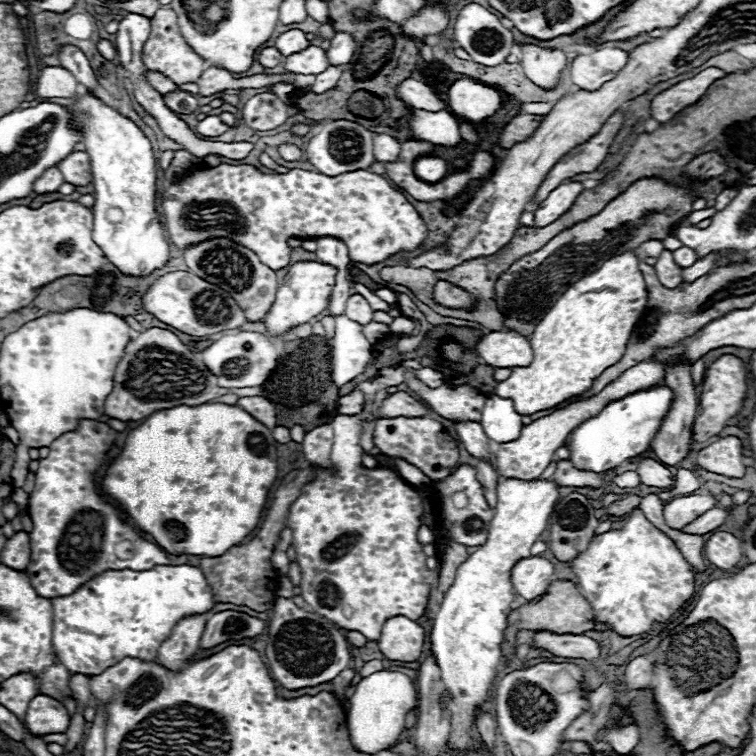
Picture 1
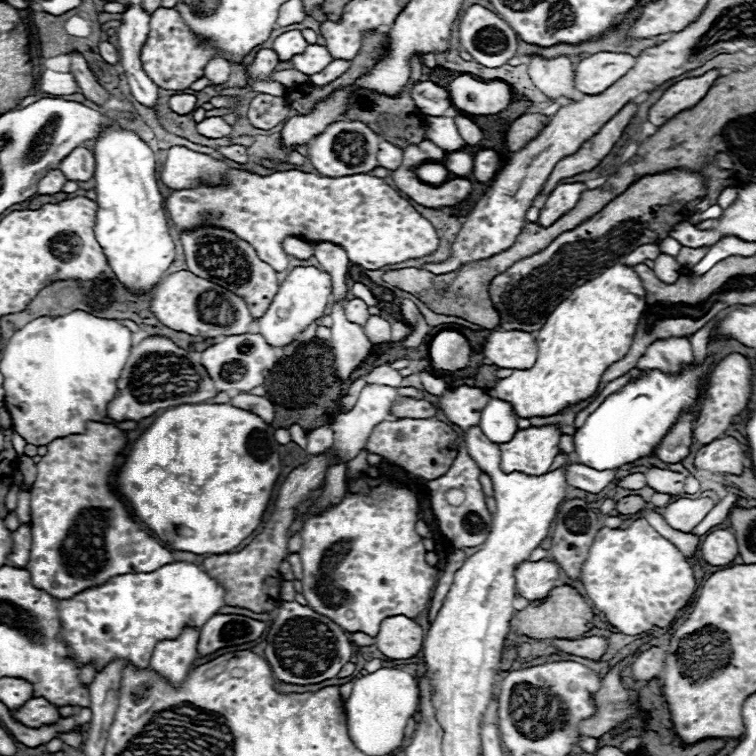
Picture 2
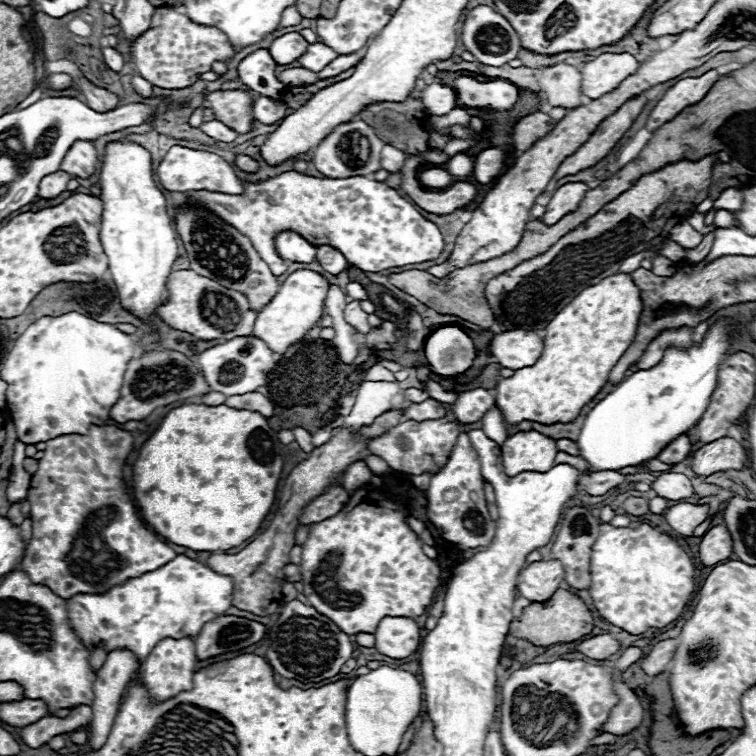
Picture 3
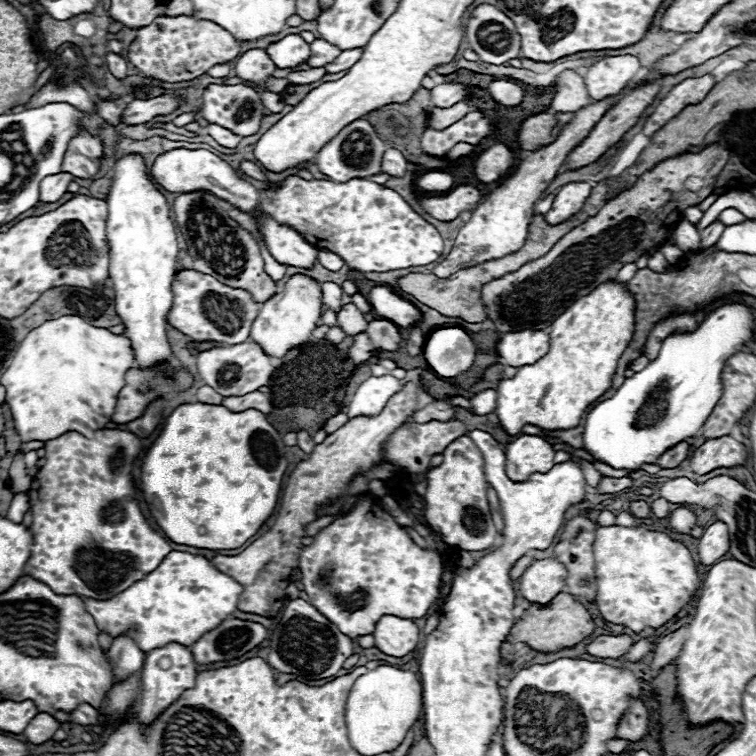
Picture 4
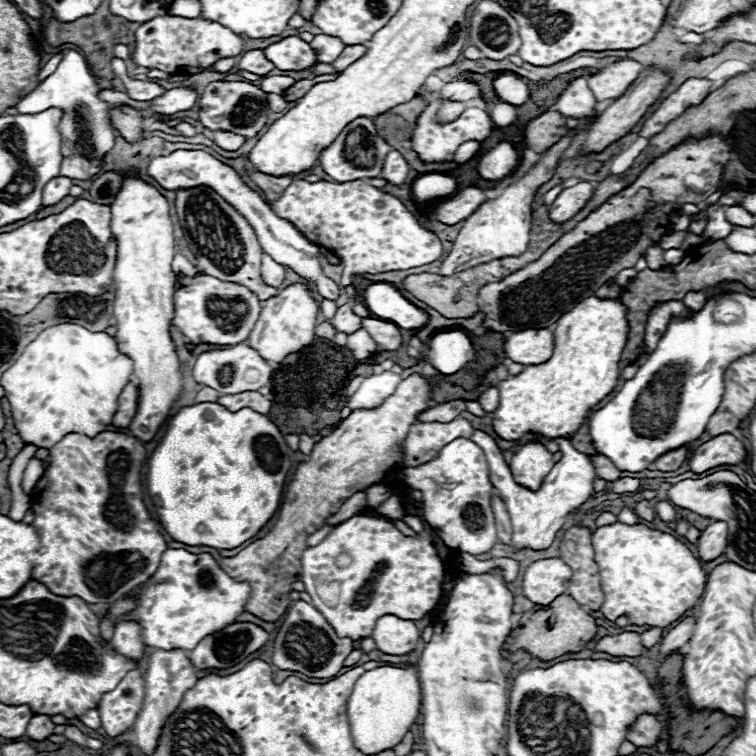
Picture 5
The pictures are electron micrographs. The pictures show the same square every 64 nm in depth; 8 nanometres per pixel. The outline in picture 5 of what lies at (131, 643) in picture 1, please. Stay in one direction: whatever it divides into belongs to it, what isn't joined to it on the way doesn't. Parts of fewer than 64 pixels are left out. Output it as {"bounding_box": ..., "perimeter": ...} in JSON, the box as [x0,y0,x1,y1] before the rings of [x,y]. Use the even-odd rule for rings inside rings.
{"bounding_box":[118,548,250,650],"perimeter":[[[168,548],[152,582],[140,586],[140,606],[118,620],[126,616],[136,618],[146,646],[162,650],[192,650],[202,638],[210,636],[210,632],[218,632],[238,622],[238,616],[246,612],[244,606],[248,598],[250,584],[228,576],[212,554],[190,554],[186,550]]]}

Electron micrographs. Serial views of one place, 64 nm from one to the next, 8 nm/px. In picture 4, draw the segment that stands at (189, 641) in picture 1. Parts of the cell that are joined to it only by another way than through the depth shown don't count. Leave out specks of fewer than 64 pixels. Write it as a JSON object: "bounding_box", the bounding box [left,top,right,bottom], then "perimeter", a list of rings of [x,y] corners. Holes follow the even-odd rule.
{"bounding_box":[136,644,196,726],"perimeter":[[[168,644],[164,648],[154,648],[146,654],[140,674],[142,674],[142,696],[136,714],[138,720],[142,720],[142,726],[150,726],[170,704],[174,704],[174,700],[178,700],[178,696],[182,696],[184,690],[194,688],[196,662],[192,658],[190,648],[182,644]]]}

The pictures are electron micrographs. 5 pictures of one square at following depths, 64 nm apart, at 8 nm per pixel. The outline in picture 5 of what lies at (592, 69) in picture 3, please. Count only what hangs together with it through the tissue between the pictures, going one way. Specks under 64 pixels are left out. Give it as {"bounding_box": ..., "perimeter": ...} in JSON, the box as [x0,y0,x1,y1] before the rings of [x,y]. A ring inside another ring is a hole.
{"bounding_box":[588,58,642,102],"perimeter":[[[626,58],[626,60],[604,66],[594,76],[588,76],[588,86],[594,92],[598,102],[616,100],[640,76],[640,72],[642,72],[642,64]]]}

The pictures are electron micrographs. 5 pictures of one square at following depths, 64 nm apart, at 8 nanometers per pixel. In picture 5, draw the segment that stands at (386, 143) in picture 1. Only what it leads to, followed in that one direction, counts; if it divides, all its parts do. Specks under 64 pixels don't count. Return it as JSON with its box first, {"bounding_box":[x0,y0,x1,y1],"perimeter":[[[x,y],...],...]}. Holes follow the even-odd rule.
{"bounding_box":[382,150,410,186],"perimeter":[[[392,150],[386,160],[384,160],[384,168],[382,168],[382,178],[388,182],[388,184],[394,184],[394,186],[402,186],[408,178],[408,172],[410,172],[410,166],[408,162],[404,160],[404,156],[398,152],[398,150]]]}

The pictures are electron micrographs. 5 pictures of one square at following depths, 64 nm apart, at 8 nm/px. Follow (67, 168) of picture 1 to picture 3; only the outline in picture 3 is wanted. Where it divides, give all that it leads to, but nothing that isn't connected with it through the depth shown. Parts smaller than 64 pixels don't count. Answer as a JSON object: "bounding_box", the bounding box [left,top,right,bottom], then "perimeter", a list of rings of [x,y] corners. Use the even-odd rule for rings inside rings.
{"bounding_box":[60,140,98,178],"perimeter":[[[78,140],[66,152],[60,170],[78,178],[90,178],[96,172],[96,164],[98,164],[96,144],[92,140]]]}

